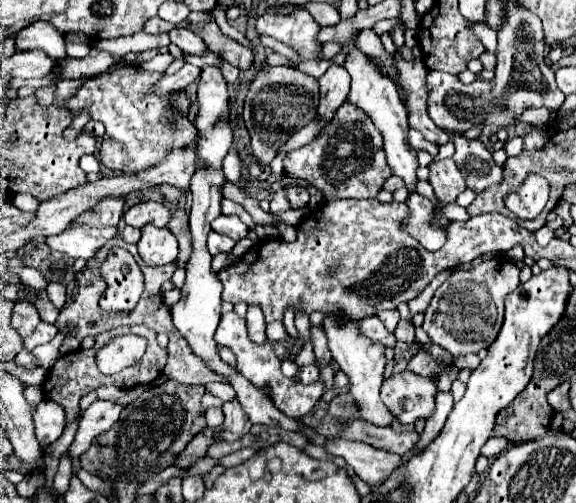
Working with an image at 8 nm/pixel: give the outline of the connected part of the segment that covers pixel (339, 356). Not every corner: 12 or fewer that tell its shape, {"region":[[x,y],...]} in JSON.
{"region":[[340,310],[324,316],[328,350],[350,378],[362,420],[390,426],[380,400],[384,344]]}

